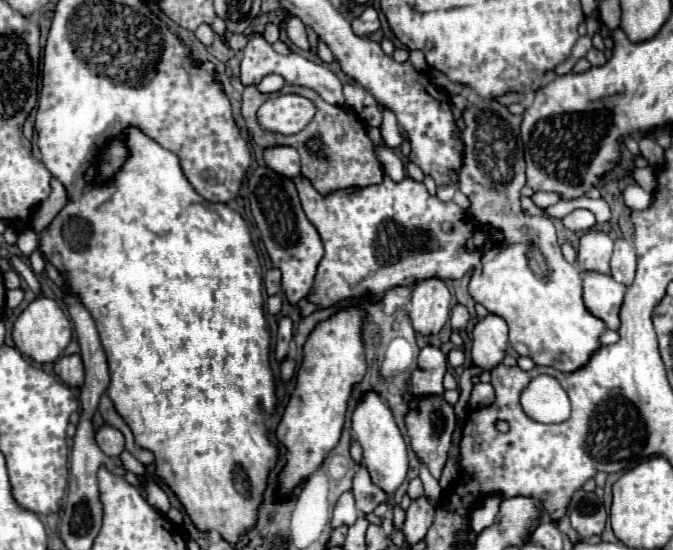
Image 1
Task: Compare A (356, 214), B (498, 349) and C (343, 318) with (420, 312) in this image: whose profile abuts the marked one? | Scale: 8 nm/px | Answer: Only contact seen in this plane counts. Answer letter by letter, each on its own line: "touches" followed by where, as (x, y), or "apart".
A: touches (429, 277)
B: apart
C: apart

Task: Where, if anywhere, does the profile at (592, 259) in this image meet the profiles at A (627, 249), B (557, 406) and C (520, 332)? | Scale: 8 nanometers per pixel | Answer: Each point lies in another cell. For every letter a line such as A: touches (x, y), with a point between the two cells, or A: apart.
A: touches (611, 255)
B: apart
C: touches (578, 269)

